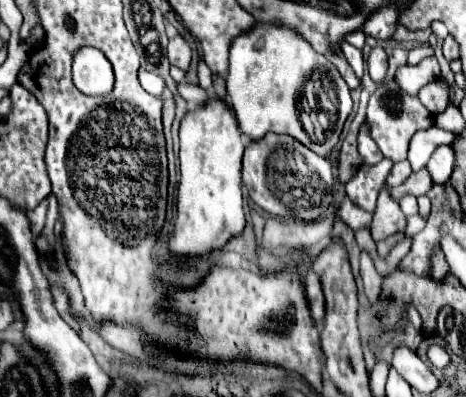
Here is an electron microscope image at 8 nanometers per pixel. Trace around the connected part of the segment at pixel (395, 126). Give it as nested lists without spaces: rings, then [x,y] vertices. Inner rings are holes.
[[[390,80],[390,88],[378,88],[370,96],[366,124],[370,128],[370,138],[378,144],[384,158],[388,158],[392,162],[402,162],[402,160],[406,160],[410,138],[418,130],[426,130],[426,128],[434,126],[434,116],[430,116],[430,112],[422,106],[422,102],[416,96],[406,94],[404,90],[398,88],[398,84],[394,80]]]

